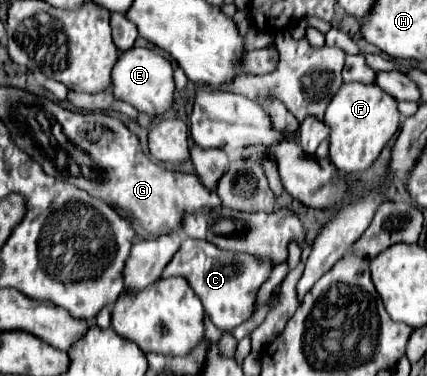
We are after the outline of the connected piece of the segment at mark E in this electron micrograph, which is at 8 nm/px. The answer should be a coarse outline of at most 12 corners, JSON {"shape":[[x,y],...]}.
{"shape":[[153,49],[121,53],[113,95],[159,117],[173,107],[171,61]]}

